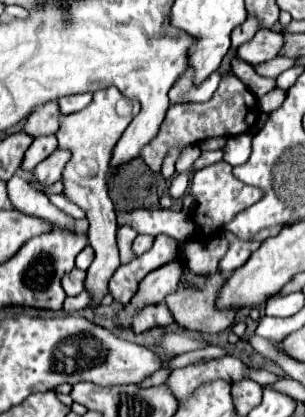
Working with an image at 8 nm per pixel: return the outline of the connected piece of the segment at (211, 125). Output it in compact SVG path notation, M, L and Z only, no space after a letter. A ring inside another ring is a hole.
M226 72L222 76L218 90L214 92L214 96L208 102L202 102L202 104L186 102L186 104L170 106L158 136L148 146L144 146L142 158L154 172L158 172L172 146L194 146L212 136L236 136L236 134L248 132L258 120L258 116L248 116L254 110L256 110L254 94L232 72Z

